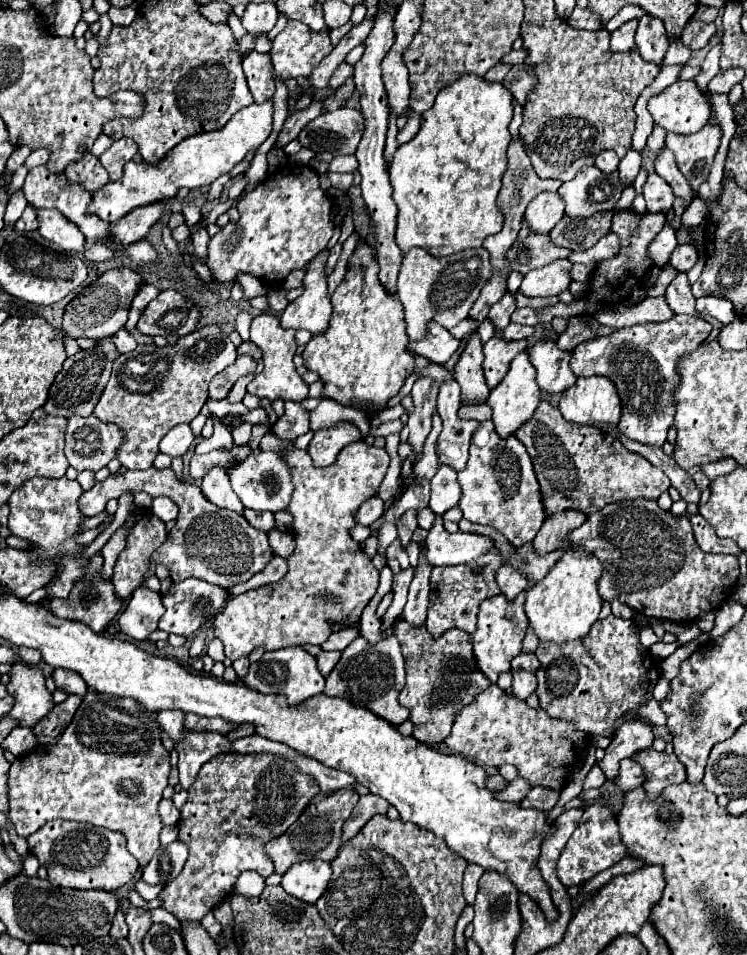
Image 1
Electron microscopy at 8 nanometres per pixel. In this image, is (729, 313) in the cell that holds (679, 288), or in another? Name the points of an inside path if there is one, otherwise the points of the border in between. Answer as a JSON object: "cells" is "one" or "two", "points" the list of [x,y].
{"cells":"two","points":[[696,299],[696,310],[698,310],[701,313],[704,313],[705,315],[712,316],[713,318],[719,320],[721,324],[725,325]]}

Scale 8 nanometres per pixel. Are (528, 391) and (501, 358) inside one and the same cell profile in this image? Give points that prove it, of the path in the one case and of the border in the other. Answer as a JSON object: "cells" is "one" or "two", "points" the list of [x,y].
{"cells":"two","points":[[490,389],[496,388],[502,383],[505,376],[509,373],[511,362],[521,352],[526,351]]}

